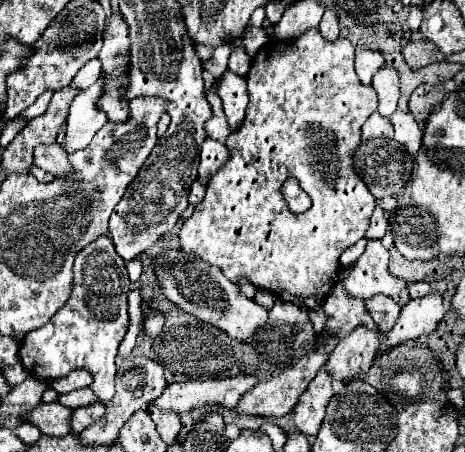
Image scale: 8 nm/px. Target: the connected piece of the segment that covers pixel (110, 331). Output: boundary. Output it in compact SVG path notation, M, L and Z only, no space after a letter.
M103 235L83 247L75 257L73 289L67 305L63 305L63 309L59 309L47 325L29 331L21 341L19 357L29 375L53 381L75 369L87 369L93 375L89 389L95 393L99 403L111 401L115 393L115 355L129 325L129 285L131 281L127 277L125 261L115 253L115 245L111 245L109 235Z

